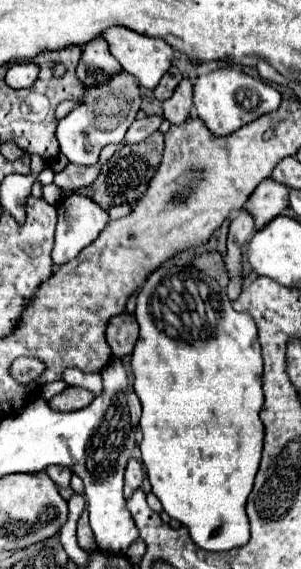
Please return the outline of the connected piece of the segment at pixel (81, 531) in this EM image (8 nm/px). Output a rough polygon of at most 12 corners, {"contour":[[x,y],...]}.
{"contour":[[87,511],[77,521],[81,549],[97,547],[89,527]]}

